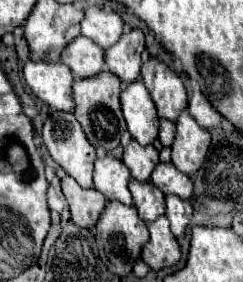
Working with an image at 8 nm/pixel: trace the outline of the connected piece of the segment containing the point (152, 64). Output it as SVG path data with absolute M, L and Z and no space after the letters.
M150 58L150 62L142 64L142 82L146 84L156 108L158 116L166 120L176 120L180 112L188 106L186 88L182 80L160 60Z

